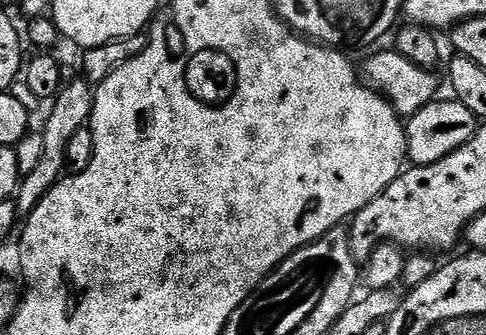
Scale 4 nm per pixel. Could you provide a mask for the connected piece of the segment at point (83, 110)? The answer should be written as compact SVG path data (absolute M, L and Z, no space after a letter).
M86 80L78 81L68 81L50 103L52 106L51 111L47 114L47 123L41 127L45 144L45 149L41 151L41 161L37 163L37 168L33 168L33 172L29 172L29 176L22 178L19 183L17 205L20 215L31 214L33 208L37 208L39 201L59 183L60 178L64 177L65 148L68 147L69 140L73 135L90 123L95 103L95 92L92 83Z

